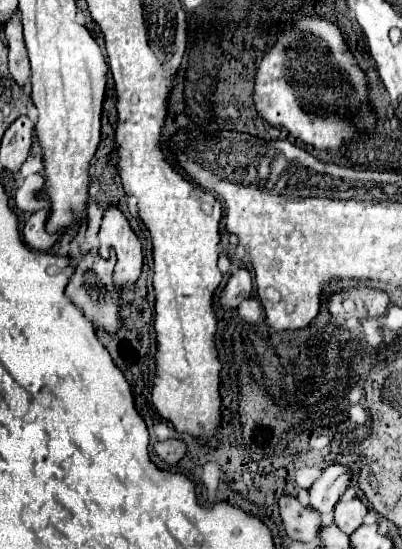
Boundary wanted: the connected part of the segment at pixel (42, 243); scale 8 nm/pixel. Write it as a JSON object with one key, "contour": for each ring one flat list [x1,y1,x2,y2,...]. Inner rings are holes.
{"contour":[[40,209,24,223,24,229,22,229,24,243,34,251,48,251,58,239,58,235,46,233,46,229,44,229,46,217,48,217,48,209]]}

